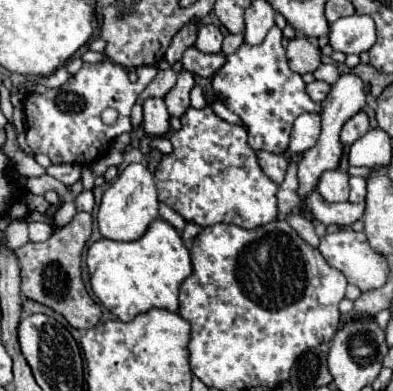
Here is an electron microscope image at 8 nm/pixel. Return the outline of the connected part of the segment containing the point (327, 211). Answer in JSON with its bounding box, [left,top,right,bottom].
[308,192,364,226]

